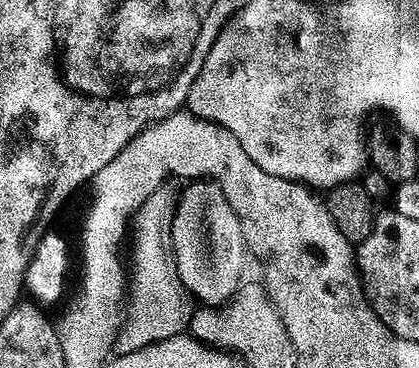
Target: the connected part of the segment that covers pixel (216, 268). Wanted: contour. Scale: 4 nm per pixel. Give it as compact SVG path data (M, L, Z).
M210 178L190 181L185 190L181 190L177 199L176 212L172 216L172 250L176 272L185 290L202 305L221 307L234 297L238 288L248 277L247 268L252 261L252 254L246 246L242 225L235 216L234 209L227 203L222 189Z

